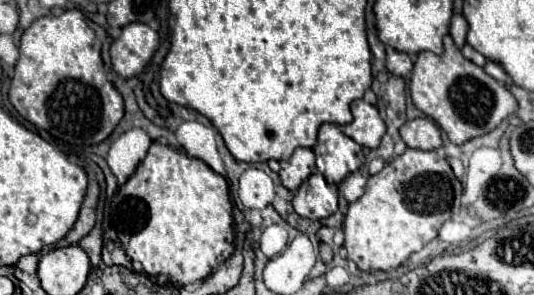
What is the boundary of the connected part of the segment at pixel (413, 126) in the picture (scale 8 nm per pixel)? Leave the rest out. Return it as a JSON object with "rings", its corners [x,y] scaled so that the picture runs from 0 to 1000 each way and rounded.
{"rings":[[[773,403],[751,431],[751,471],[770,505],[811,512],[826,498],[826,444],[807,403]]]}

